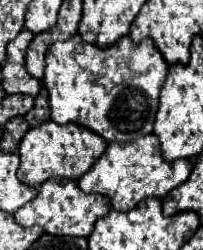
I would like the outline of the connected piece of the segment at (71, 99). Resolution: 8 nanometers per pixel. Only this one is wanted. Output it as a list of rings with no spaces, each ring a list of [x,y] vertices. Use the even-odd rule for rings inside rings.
[[[78,33],[66,41],[56,41],[46,51],[44,73],[52,119],[60,125],[72,121],[88,127],[110,143],[134,141],[152,133],[158,95],[166,81],[166,73],[168,63],[150,37],[132,43],[130,35],[124,35],[104,49],[82,41]]]

